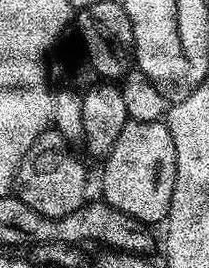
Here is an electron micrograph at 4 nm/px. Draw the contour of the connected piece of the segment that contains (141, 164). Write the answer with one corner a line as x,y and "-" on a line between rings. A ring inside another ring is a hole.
128,121
122,128
122,136
118,136
118,144
114,144
108,157
103,159
102,166
104,166
103,201
111,204
118,212
124,212
126,216
132,216
134,220
145,224
163,223
167,219
176,183
176,153
174,152
174,136
170,136
167,125
163,121

